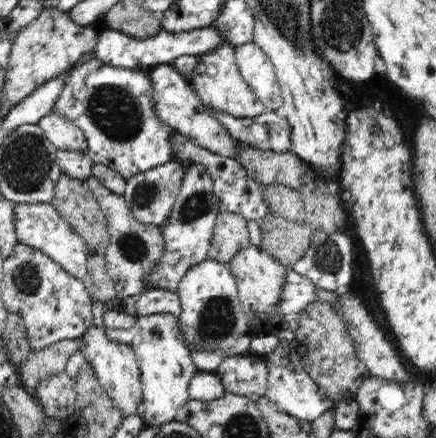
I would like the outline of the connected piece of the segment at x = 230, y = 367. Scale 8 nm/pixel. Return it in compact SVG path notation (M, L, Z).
M251 353L226 357L214 373L220 377L226 392L257 401L265 395L267 361Z

